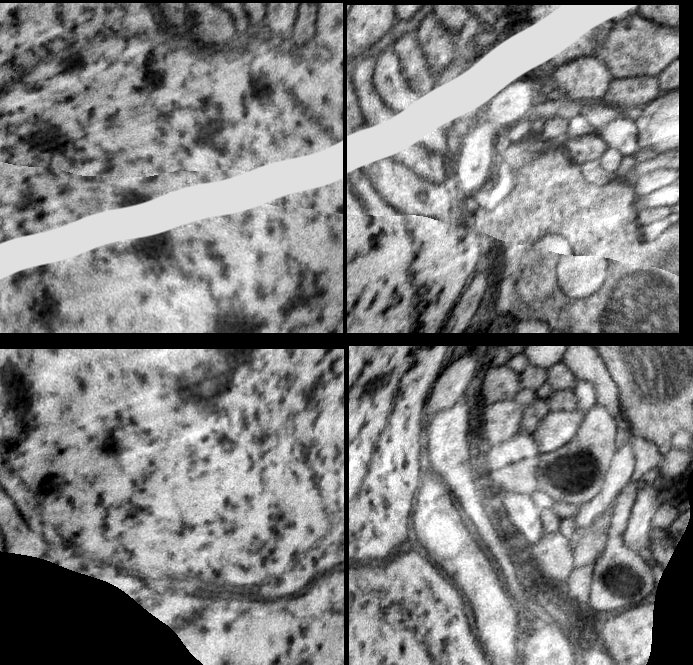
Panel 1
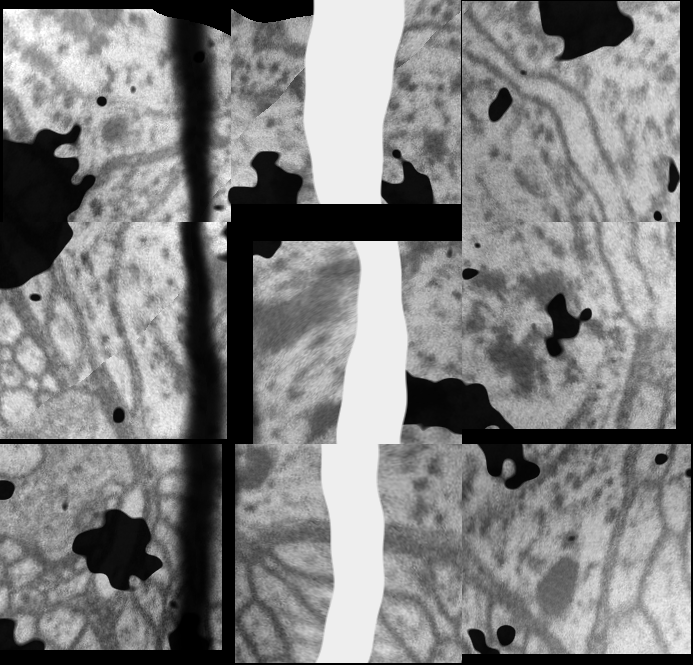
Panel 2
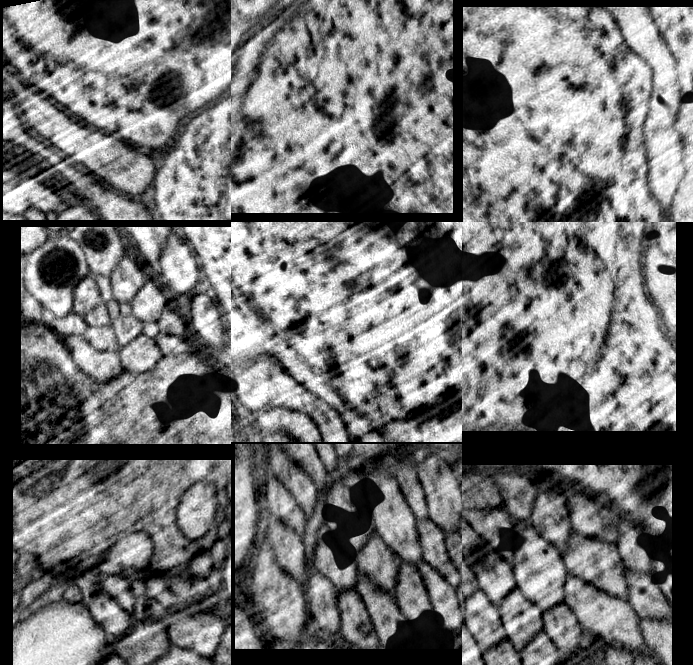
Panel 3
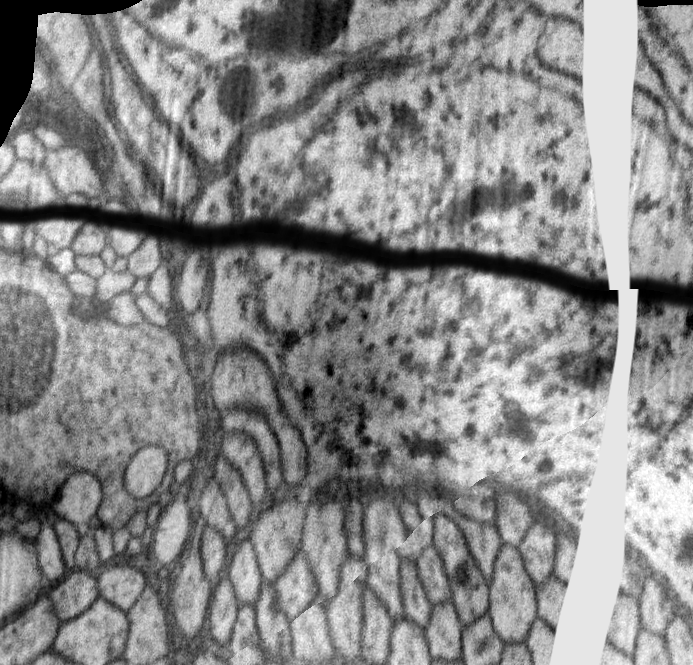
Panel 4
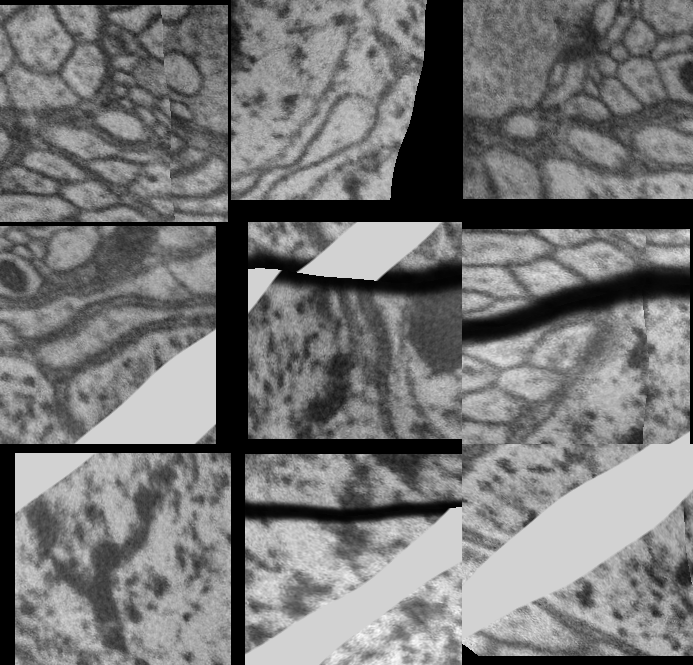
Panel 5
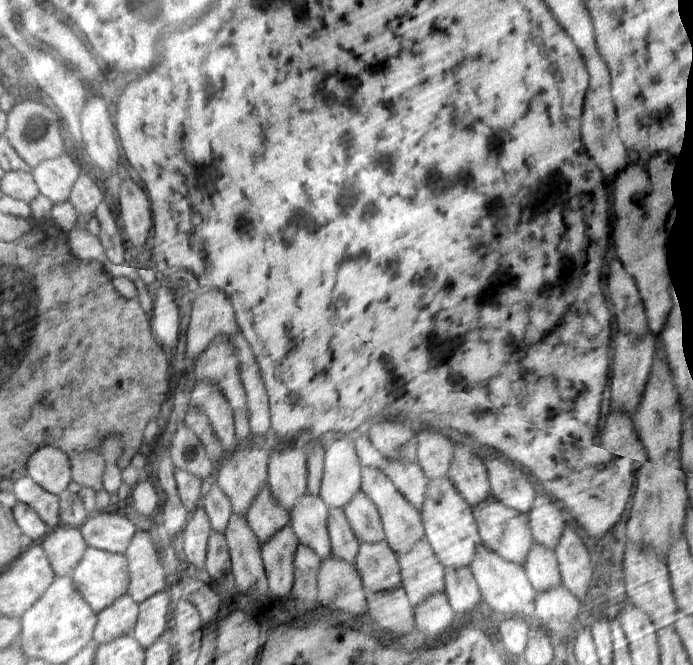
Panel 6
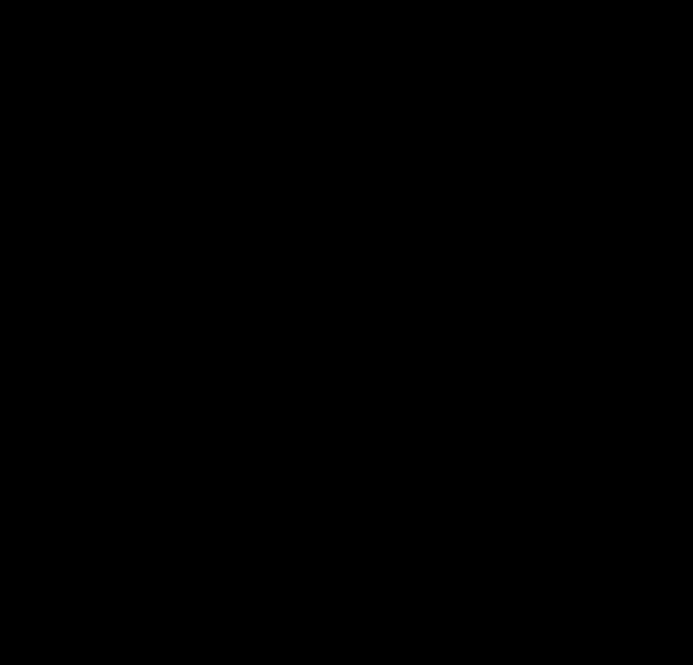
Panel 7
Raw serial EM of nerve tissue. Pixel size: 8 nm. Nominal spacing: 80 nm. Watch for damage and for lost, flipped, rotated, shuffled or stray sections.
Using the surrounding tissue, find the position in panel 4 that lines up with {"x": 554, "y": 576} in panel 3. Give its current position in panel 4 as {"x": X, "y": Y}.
{"x": 522, "y": 616}

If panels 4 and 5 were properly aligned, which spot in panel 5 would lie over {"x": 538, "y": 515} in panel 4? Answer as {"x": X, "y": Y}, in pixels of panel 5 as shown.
{"x": 525, "y": 408}

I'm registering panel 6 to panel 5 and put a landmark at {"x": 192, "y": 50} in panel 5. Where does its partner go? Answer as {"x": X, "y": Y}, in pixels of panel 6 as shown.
{"x": 84, "y": 435}

